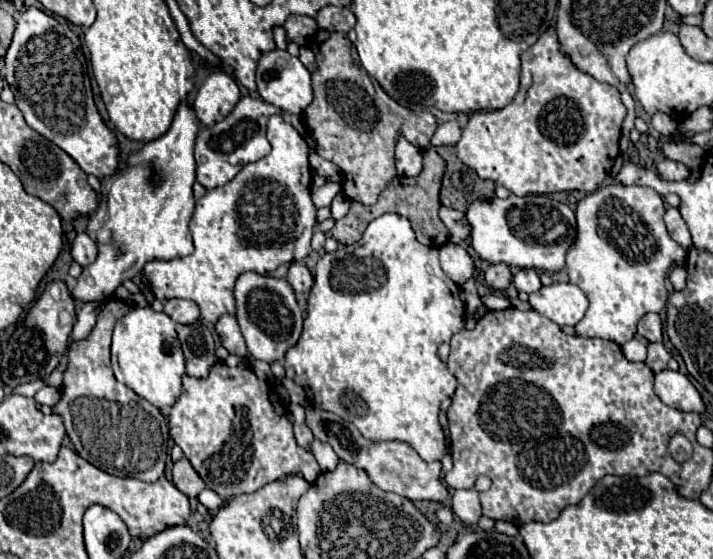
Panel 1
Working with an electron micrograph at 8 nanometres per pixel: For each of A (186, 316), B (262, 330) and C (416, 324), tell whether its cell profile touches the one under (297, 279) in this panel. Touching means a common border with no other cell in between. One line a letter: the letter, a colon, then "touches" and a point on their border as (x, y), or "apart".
A: apart
B: touches (294, 294)
C: touches (309, 292)

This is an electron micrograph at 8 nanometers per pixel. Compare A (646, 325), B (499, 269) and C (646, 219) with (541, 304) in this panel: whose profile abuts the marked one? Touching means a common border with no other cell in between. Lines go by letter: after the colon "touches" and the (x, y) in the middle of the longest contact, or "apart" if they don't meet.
A: apart
B: apart
C: touches (584, 294)

